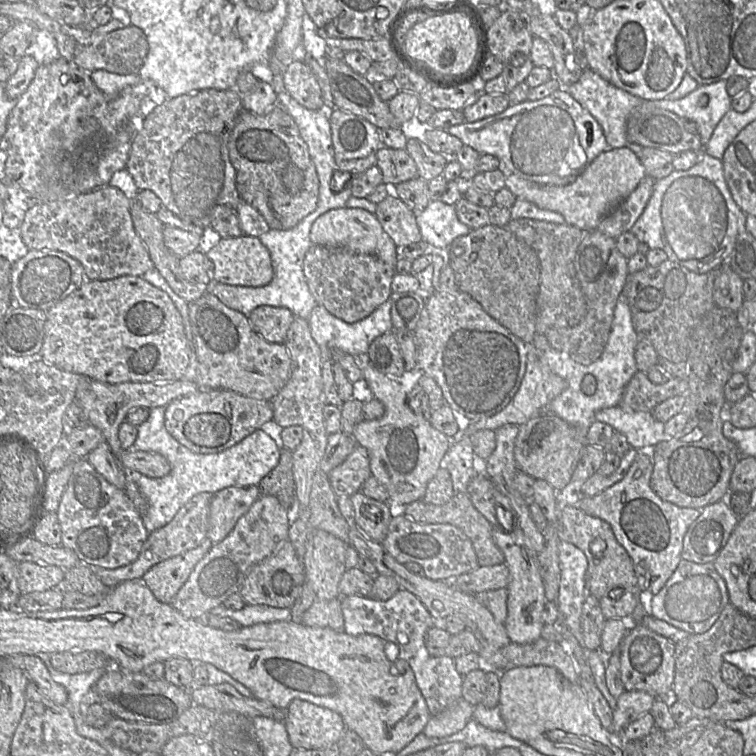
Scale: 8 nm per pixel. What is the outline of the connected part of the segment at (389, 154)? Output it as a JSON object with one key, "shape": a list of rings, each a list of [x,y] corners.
{"shape":[[[380,145],[376,151],[376,165],[382,172],[382,182],[399,184],[418,176],[415,161],[406,149],[393,149]]]}

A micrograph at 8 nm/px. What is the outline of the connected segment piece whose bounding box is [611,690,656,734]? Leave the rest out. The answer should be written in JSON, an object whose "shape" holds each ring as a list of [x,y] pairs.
{"shape":[[[625,690],[616,699],[611,733],[621,734],[630,723],[650,712],[655,699],[656,697],[648,692]]]}

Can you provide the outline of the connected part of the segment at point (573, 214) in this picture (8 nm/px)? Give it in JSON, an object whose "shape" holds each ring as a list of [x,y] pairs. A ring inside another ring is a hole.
{"shape":[[[608,148],[600,153],[571,184],[565,186],[542,185],[509,174],[505,186],[517,197],[541,209],[560,213],[565,223],[582,231],[595,230],[599,223],[617,208],[646,176],[639,157],[629,148]]]}

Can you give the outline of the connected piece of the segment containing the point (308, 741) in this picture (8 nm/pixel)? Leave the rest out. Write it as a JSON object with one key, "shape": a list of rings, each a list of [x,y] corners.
{"shape":[[[301,699],[286,708],[284,724],[295,750],[324,750],[338,743],[347,729],[338,713]]]}

